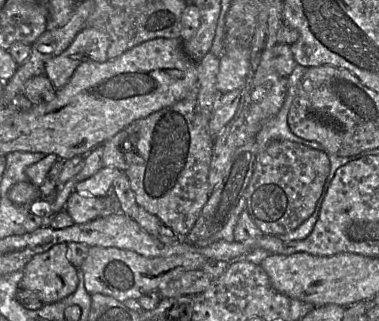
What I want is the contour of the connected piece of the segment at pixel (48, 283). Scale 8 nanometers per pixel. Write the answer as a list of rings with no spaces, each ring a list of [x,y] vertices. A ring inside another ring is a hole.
[[[60,243],[35,255],[23,268],[20,289],[34,293],[41,302],[56,303],[73,294],[79,278],[67,259],[68,245]]]

